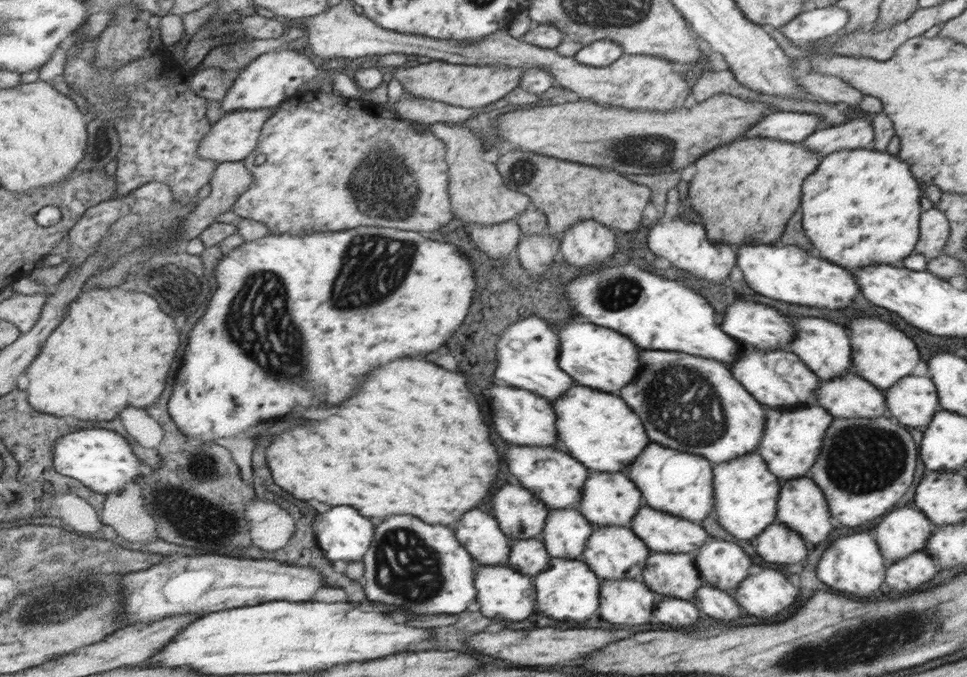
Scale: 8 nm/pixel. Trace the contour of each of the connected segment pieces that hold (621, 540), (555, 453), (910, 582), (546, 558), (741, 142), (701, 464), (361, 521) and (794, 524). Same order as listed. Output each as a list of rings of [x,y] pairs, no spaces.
[[[594,525],[593,536],[587,542],[587,548],[580,559],[590,566],[601,580],[631,578],[640,581],[650,554],[649,547],[630,527]]]
[[[510,446],[506,462],[510,462],[510,474],[516,476],[526,490],[537,495],[550,509],[577,509],[581,506],[590,470],[560,446]]]
[[[925,551],[913,552],[907,558],[888,562],[888,589],[897,594],[919,590],[920,586],[928,584],[937,572],[939,568],[933,557]]]
[[[516,538],[511,540],[508,566],[534,578],[549,568],[551,557],[540,538]]]
[[[761,136],[738,138],[705,152],[698,162],[695,162],[697,171],[689,182],[687,197],[691,200],[692,208],[702,216],[706,230],[710,230],[710,240],[730,240],[724,244],[744,244],[744,242],[775,244],[780,240],[786,222],[800,206],[802,180],[817,169],[821,159],[818,152],[809,150],[800,143]]]
[[[651,441],[638,459],[630,467],[626,467],[624,474],[633,479],[644,496],[644,503],[654,510],[661,510],[690,522],[701,522],[715,508],[713,463],[702,455],[688,454]]]
[[[332,506],[316,520],[315,531],[329,559],[358,562],[374,540],[374,524],[350,506]]]
[[[809,476],[793,478],[793,480],[781,480],[782,493],[778,502],[778,520],[790,530],[794,530],[804,539],[807,545],[824,544],[834,530],[830,524],[830,512],[828,512],[827,498],[824,491]]]

